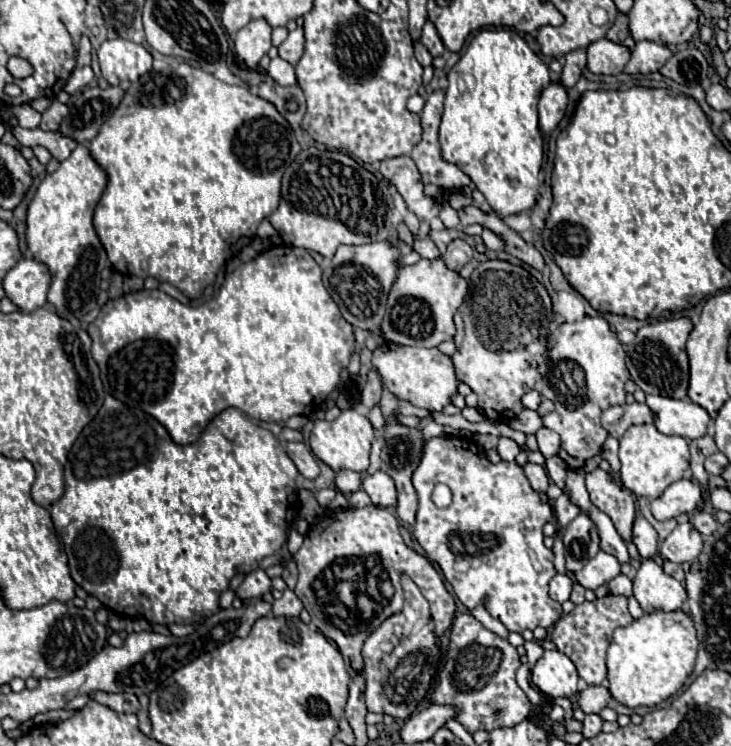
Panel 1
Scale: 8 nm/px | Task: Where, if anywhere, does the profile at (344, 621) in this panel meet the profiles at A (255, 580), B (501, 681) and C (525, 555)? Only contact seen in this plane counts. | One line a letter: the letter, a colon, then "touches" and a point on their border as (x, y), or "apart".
A: apart
B: touches (452, 619)
C: touches (441, 576)

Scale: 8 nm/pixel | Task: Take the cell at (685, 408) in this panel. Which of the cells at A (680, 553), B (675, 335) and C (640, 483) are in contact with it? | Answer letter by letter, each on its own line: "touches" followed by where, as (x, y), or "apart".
A: apart
B: touches (667, 396)
C: touches (667, 434)

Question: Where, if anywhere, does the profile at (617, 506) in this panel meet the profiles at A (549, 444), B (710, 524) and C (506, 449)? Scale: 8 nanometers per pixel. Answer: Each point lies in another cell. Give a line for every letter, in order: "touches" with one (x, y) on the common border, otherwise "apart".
A: apart
B: apart
C: apart

